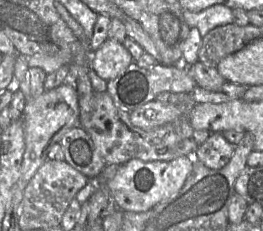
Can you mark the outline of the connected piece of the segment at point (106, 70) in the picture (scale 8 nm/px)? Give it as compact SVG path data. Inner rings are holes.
M107 38L93 54L92 69L102 79L109 81L116 78L134 61L132 55L122 43Z

